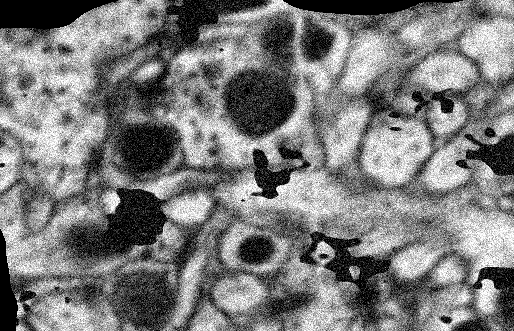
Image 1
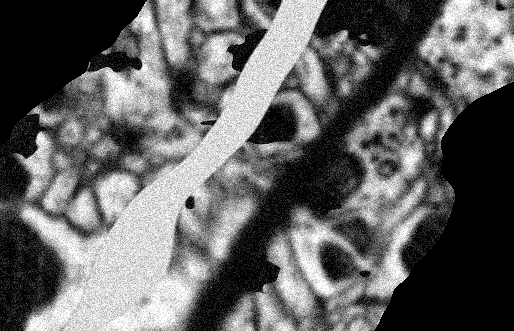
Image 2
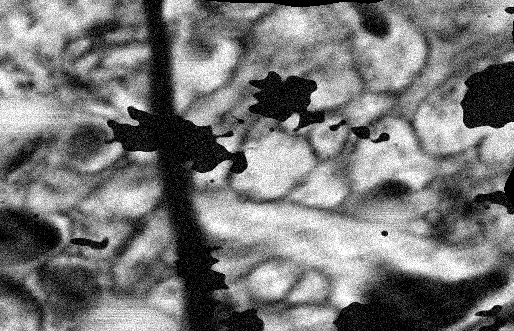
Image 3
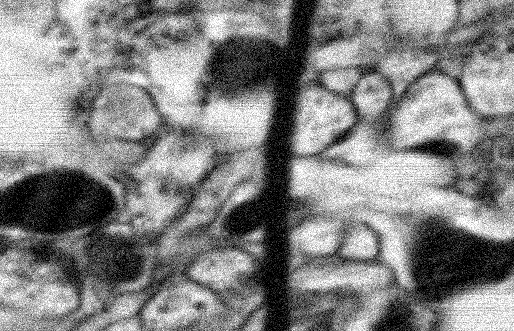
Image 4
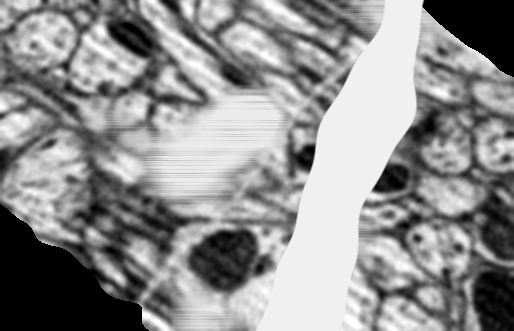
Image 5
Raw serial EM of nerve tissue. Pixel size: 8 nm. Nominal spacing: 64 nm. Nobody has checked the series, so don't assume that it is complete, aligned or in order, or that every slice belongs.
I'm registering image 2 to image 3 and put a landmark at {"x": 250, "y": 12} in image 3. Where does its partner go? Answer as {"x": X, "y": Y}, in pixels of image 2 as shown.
{"x": 341, "y": 326}

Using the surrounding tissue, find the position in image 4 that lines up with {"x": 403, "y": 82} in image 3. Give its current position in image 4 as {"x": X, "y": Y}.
{"x": 439, "y": 38}

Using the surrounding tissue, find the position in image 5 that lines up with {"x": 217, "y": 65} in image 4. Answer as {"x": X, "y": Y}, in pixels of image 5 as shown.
{"x": 238, "y": 281}

